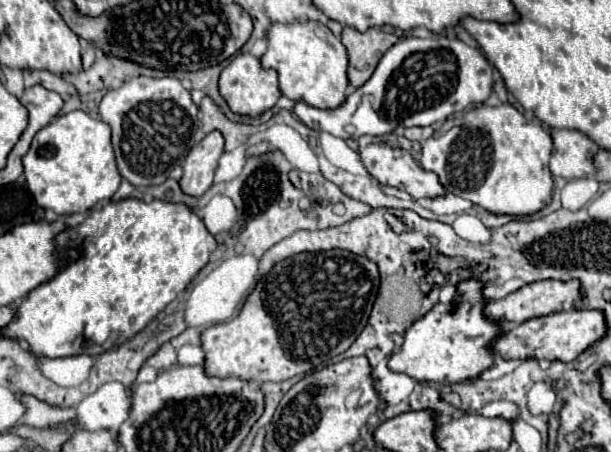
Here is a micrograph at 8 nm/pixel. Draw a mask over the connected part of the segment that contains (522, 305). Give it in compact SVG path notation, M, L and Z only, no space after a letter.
M572 278L572 280L540 280L540 282L532 282L512 294L508 294L502 300L494 300L486 306L486 316L492 320L508 320L508 322L526 322L530 318L536 316L546 316L550 312L562 312L562 310L572 310L578 302L582 300L582 292L580 292L580 280Z

